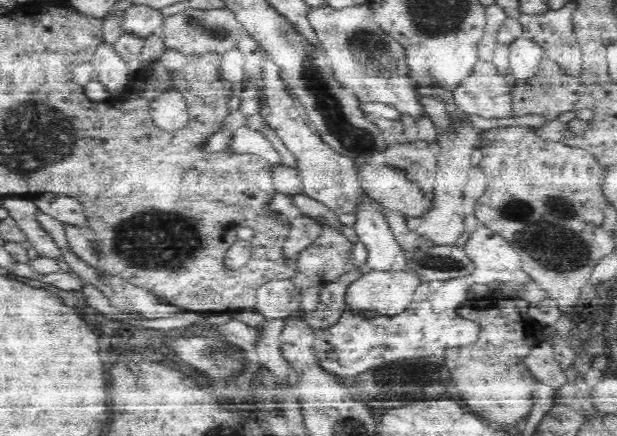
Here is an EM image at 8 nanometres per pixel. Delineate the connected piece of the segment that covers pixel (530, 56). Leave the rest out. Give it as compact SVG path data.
M522 36L510 43L510 68L518 80L525 81L539 72L538 64L545 50Z

